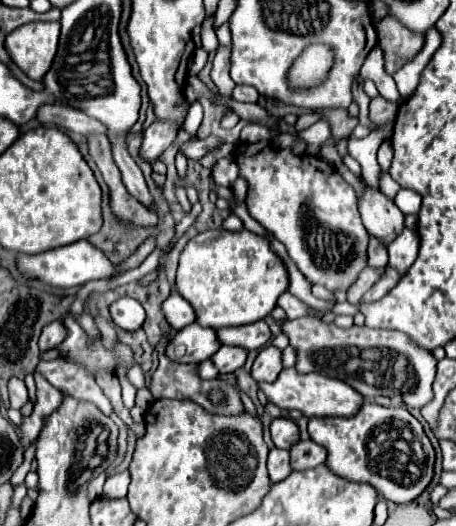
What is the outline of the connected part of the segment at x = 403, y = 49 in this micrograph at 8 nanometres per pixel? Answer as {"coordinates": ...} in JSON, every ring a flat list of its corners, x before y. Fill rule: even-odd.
{"coordinates":[[386,16,376,26,376,32,378,46,384,52,384,70,388,74,400,70,424,46,424,34,414,34,412,30,406,30,406,26,402,26,402,22,392,16]]}

